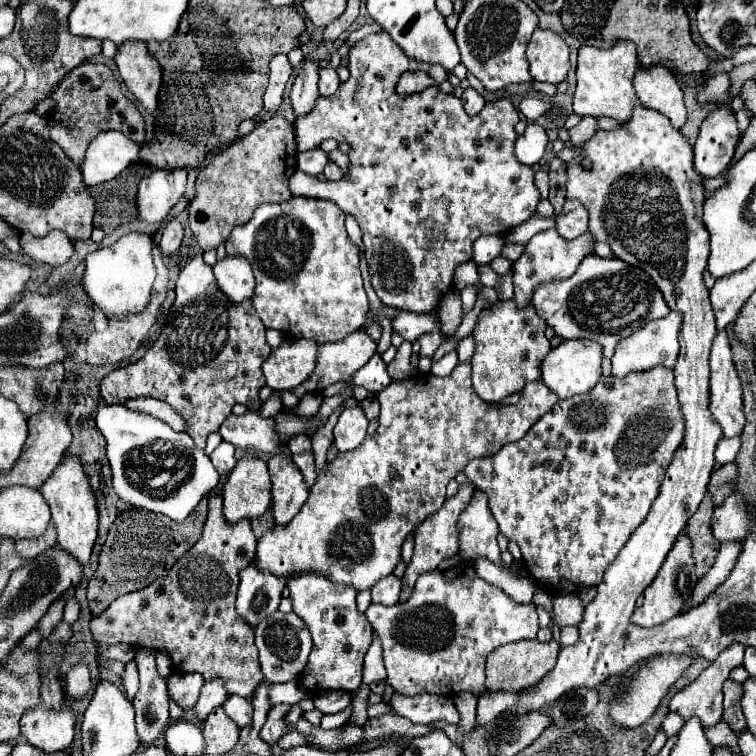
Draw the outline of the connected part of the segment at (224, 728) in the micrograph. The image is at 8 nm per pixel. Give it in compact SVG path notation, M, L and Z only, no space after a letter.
M215 707L215 711L211 711L211 715L207 715L203 721L203 737L207 755L223 755L235 747L239 739L239 727L225 715L223 707Z

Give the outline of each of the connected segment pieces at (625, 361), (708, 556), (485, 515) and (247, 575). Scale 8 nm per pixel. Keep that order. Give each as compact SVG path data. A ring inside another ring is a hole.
M671 311L667 317L647 323L643 329L635 331L633 335L617 343L615 353L611 357L611 373L615 377L625 377L633 371L649 371L657 365L665 365L667 369L673 369L679 355L679 341L677 341L679 331L681 331L681 313L677 311Z
M707 493L705 499L701 501L697 513L691 517L691 523L687 523L687 537L691 539L693 545L693 561L695 561L695 573L701 579L715 563L717 551L719 551L719 541L713 537L709 521L711 521L711 513L713 513L713 503L711 503L711 495Z
M479 491L479 493L475 493L471 503L459 517L461 561L475 561L477 557L487 557L489 561L501 565L497 533L499 533L499 527L487 505L487 495L483 491Z
M255 565L245 567L239 577L241 585L237 593L237 611L251 627L255 627L261 619L277 611L285 583L269 571L259 571Z

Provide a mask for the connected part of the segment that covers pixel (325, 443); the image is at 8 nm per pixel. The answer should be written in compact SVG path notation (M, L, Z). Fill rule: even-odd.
M339 407L333 411L333 415L329 417L329 421L323 425L323 429L313 437L313 449L315 449L315 469L317 469L317 475L323 473L323 467L327 463L325 459L325 453L329 449L329 445L333 443L333 427L337 423L337 417L341 415L344 408Z

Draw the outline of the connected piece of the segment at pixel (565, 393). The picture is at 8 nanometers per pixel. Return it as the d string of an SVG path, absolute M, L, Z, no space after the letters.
M563 339L559 347L553 347L543 359L541 365L541 381L559 397L569 399L577 393L587 393L595 387L597 379L601 377L601 347L591 339Z

